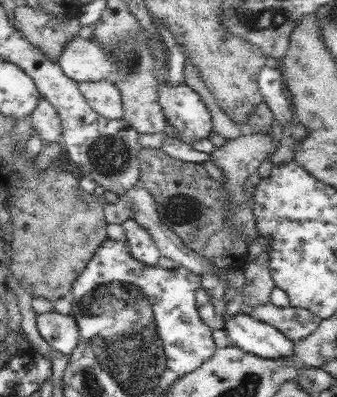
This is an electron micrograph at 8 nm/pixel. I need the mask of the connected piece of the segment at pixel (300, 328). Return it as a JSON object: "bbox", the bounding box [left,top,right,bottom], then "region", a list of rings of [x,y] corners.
{"bbox":[240,303,321,342],"region":[[[272,303],[257,306],[257,308],[241,304],[240,312],[255,318],[255,320],[271,324],[293,342],[310,336],[317,330],[321,320],[309,310],[293,306],[280,308]]]}

